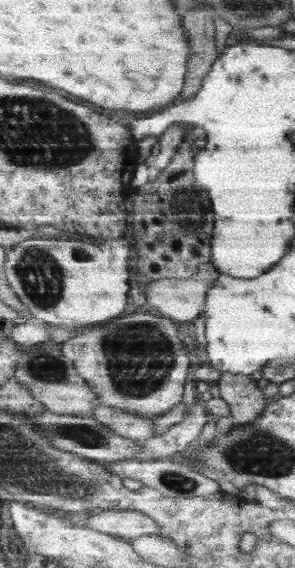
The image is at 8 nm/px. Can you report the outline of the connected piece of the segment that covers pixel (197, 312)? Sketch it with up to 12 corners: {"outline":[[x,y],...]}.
{"outline":[[213,261],[187,279],[138,284],[154,311],[194,323],[219,283]]}

